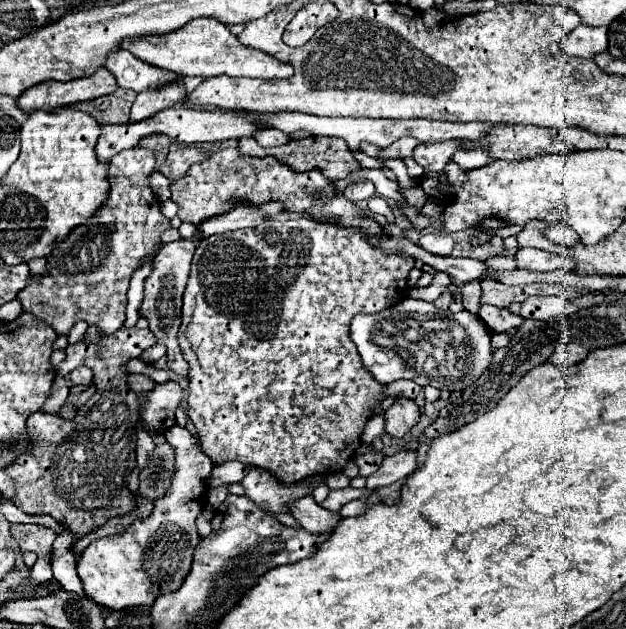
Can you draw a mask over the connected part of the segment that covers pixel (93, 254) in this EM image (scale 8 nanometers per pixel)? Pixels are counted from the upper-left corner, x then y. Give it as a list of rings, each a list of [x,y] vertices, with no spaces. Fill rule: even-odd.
[[[127,149],[117,153],[111,159],[109,167],[109,183],[111,183],[111,193],[109,199],[105,201],[105,207],[97,211],[93,219],[89,219],[89,225],[75,227],[63,243],[59,243],[53,249],[53,255],[47,257],[51,265],[51,273],[45,277],[33,277],[31,283],[17,295],[21,299],[25,311],[33,311],[37,317],[45,319],[59,335],[69,333],[73,323],[77,321],[87,321],[89,325],[99,325],[103,335],[115,333],[123,323],[125,323],[125,305],[127,305],[127,289],[129,289],[129,279],[137,265],[141,265],[145,255],[151,255],[155,251],[157,241],[161,239],[161,233],[169,229],[169,219],[161,215],[161,205],[159,199],[153,195],[149,187],[149,175],[155,169],[155,155],[149,149]],[[31,295],[47,295],[47,303],[37,303]]]

